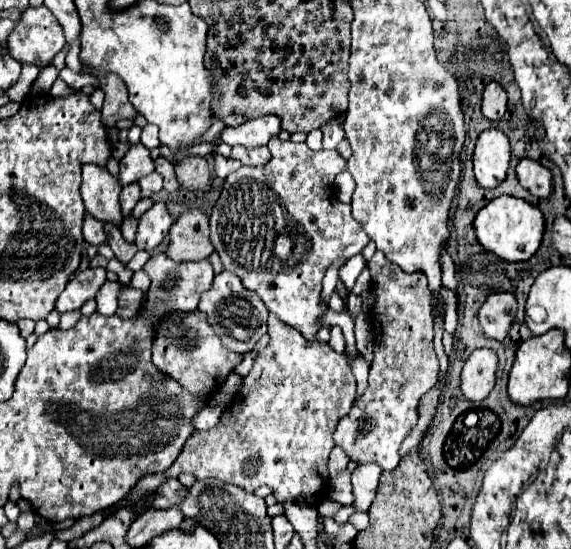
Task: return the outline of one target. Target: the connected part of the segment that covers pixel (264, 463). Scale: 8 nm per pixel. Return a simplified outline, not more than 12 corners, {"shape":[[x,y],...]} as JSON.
{"shape":[[274,314],[220,422],[132,492],[188,472],[316,504],[354,404],[342,354]]}

